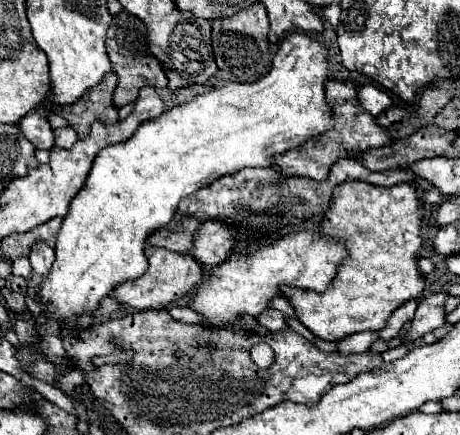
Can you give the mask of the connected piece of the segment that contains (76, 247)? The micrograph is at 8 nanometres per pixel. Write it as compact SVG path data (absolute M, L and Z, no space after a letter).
M294 31L282 41L270 73L262 79L254 83L228 81L224 87L210 89L188 103L168 109L162 117L144 121L128 141L104 147L96 155L84 187L70 201L62 229L56 237L56 261L44 277L36 299L36 303L44 307L44 313L64 327L70 337L78 339L78 315L90 315L118 285L146 273L148 259L144 243L156 227L164 227L174 219L182 199L194 195L222 175L232 175L246 167L272 167L276 155L296 149L312 137L332 129L336 117L324 91L328 65L326 45L304 31Z

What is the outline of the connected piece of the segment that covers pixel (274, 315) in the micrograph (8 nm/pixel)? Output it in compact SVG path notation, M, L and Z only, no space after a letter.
M266 309L266 313L262 313L262 317L256 317L258 323L262 327L266 327L268 331L282 331L282 329L290 329L286 323L284 313L280 313L278 309Z

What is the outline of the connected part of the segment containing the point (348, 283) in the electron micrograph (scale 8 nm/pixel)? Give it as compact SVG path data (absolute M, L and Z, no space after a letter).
M344 181L334 187L330 209L320 231L338 237L348 247L348 257L326 293L306 293L286 289L286 297L298 311L298 319L320 339L340 341L358 331L380 331L392 311L410 299L418 299L426 281L418 271L418 251L422 249L422 189L412 183L378 187L364 181Z

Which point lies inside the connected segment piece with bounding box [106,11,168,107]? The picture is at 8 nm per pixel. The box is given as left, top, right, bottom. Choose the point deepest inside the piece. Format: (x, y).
(126, 41)

